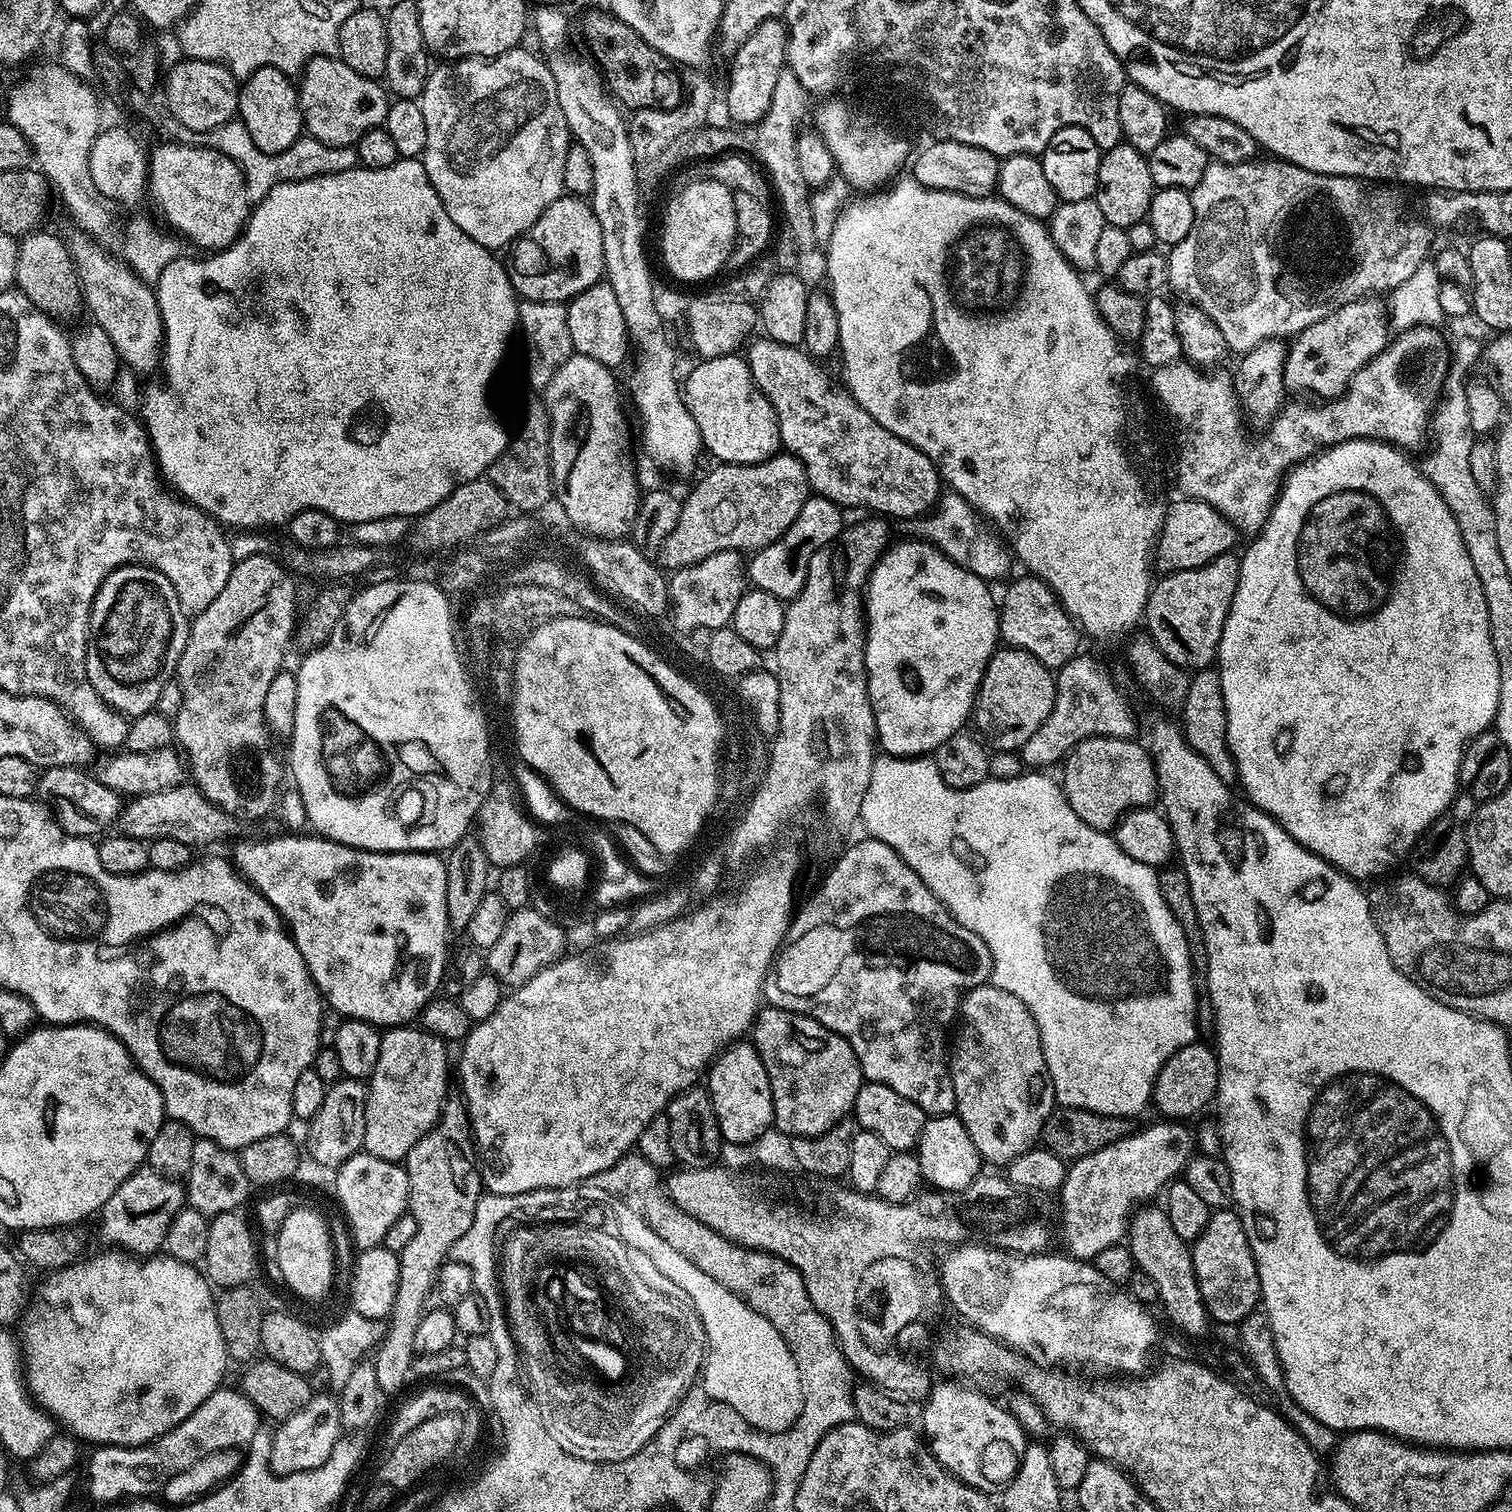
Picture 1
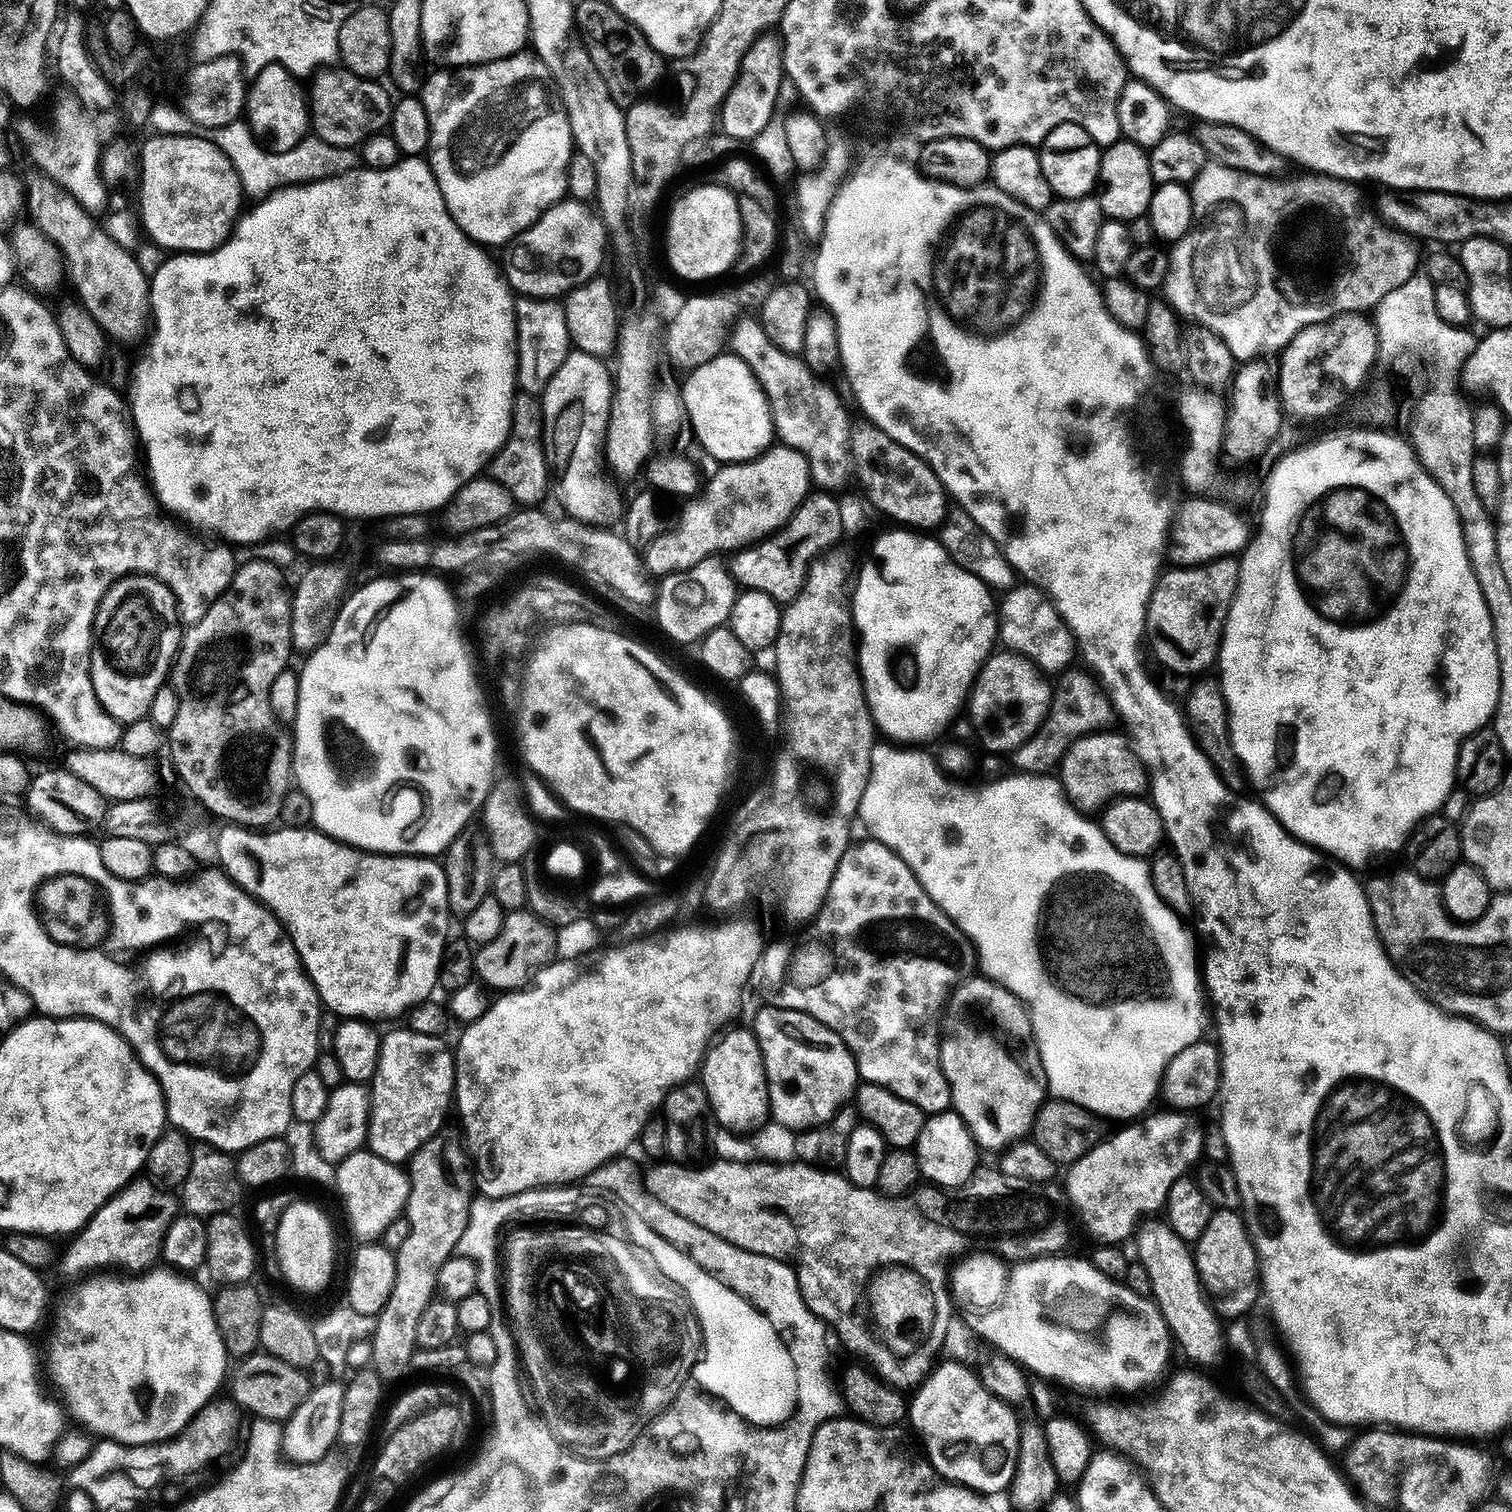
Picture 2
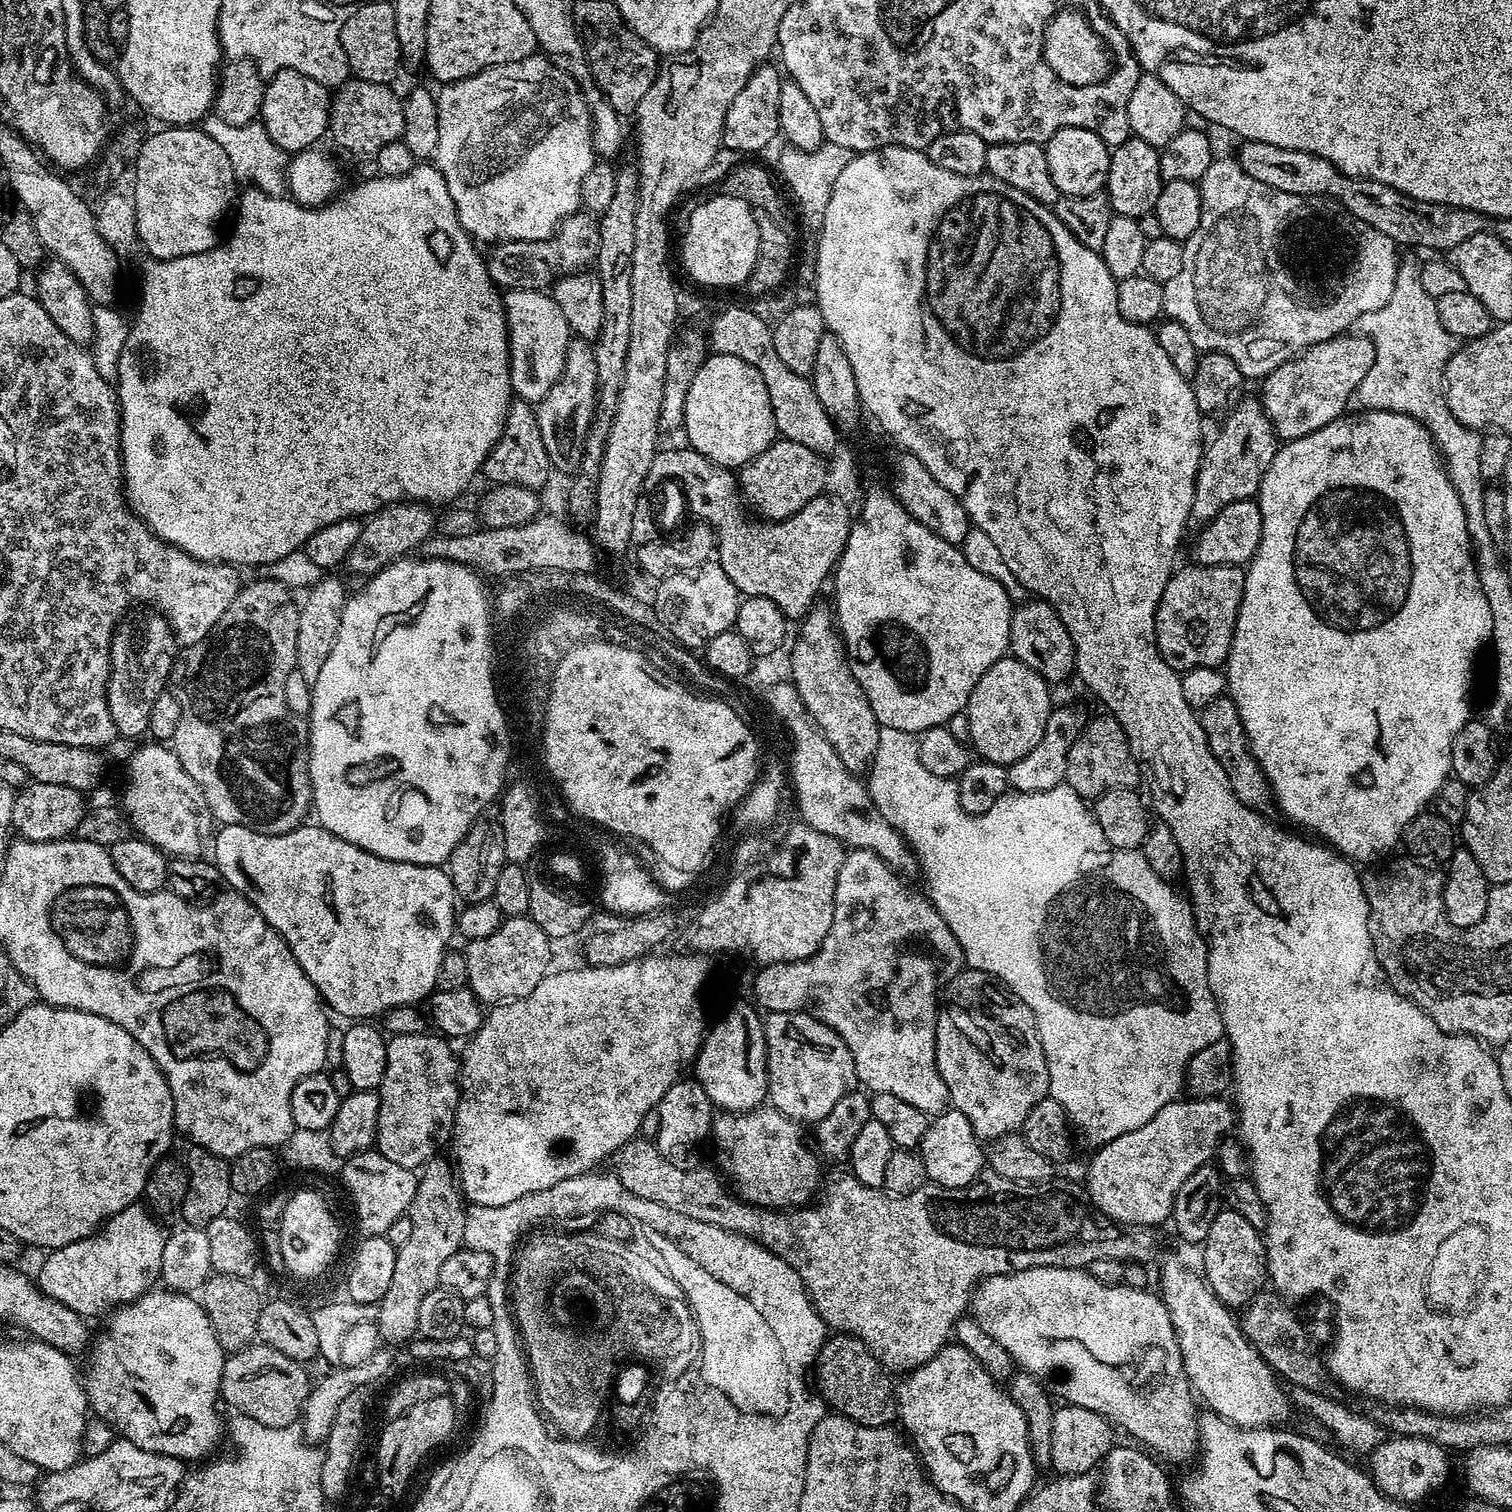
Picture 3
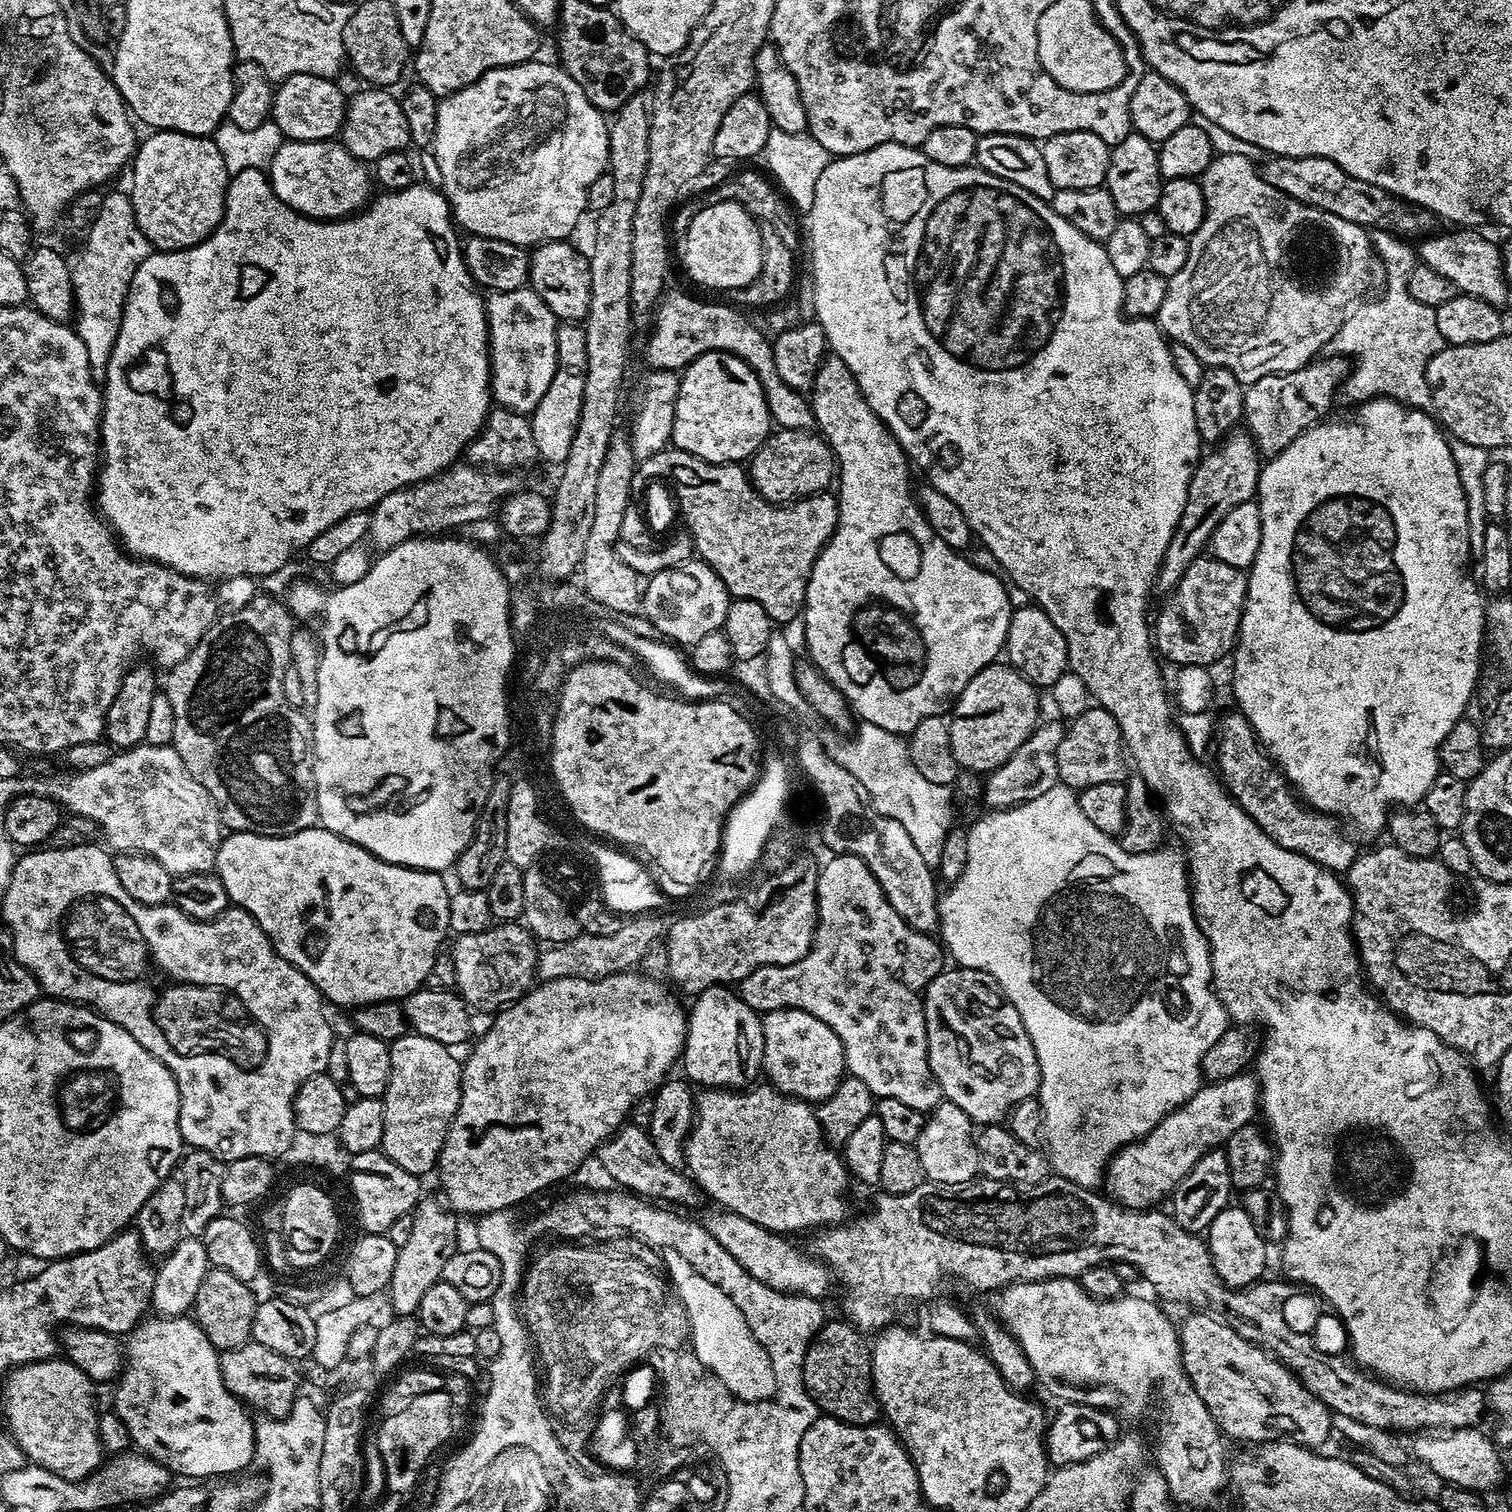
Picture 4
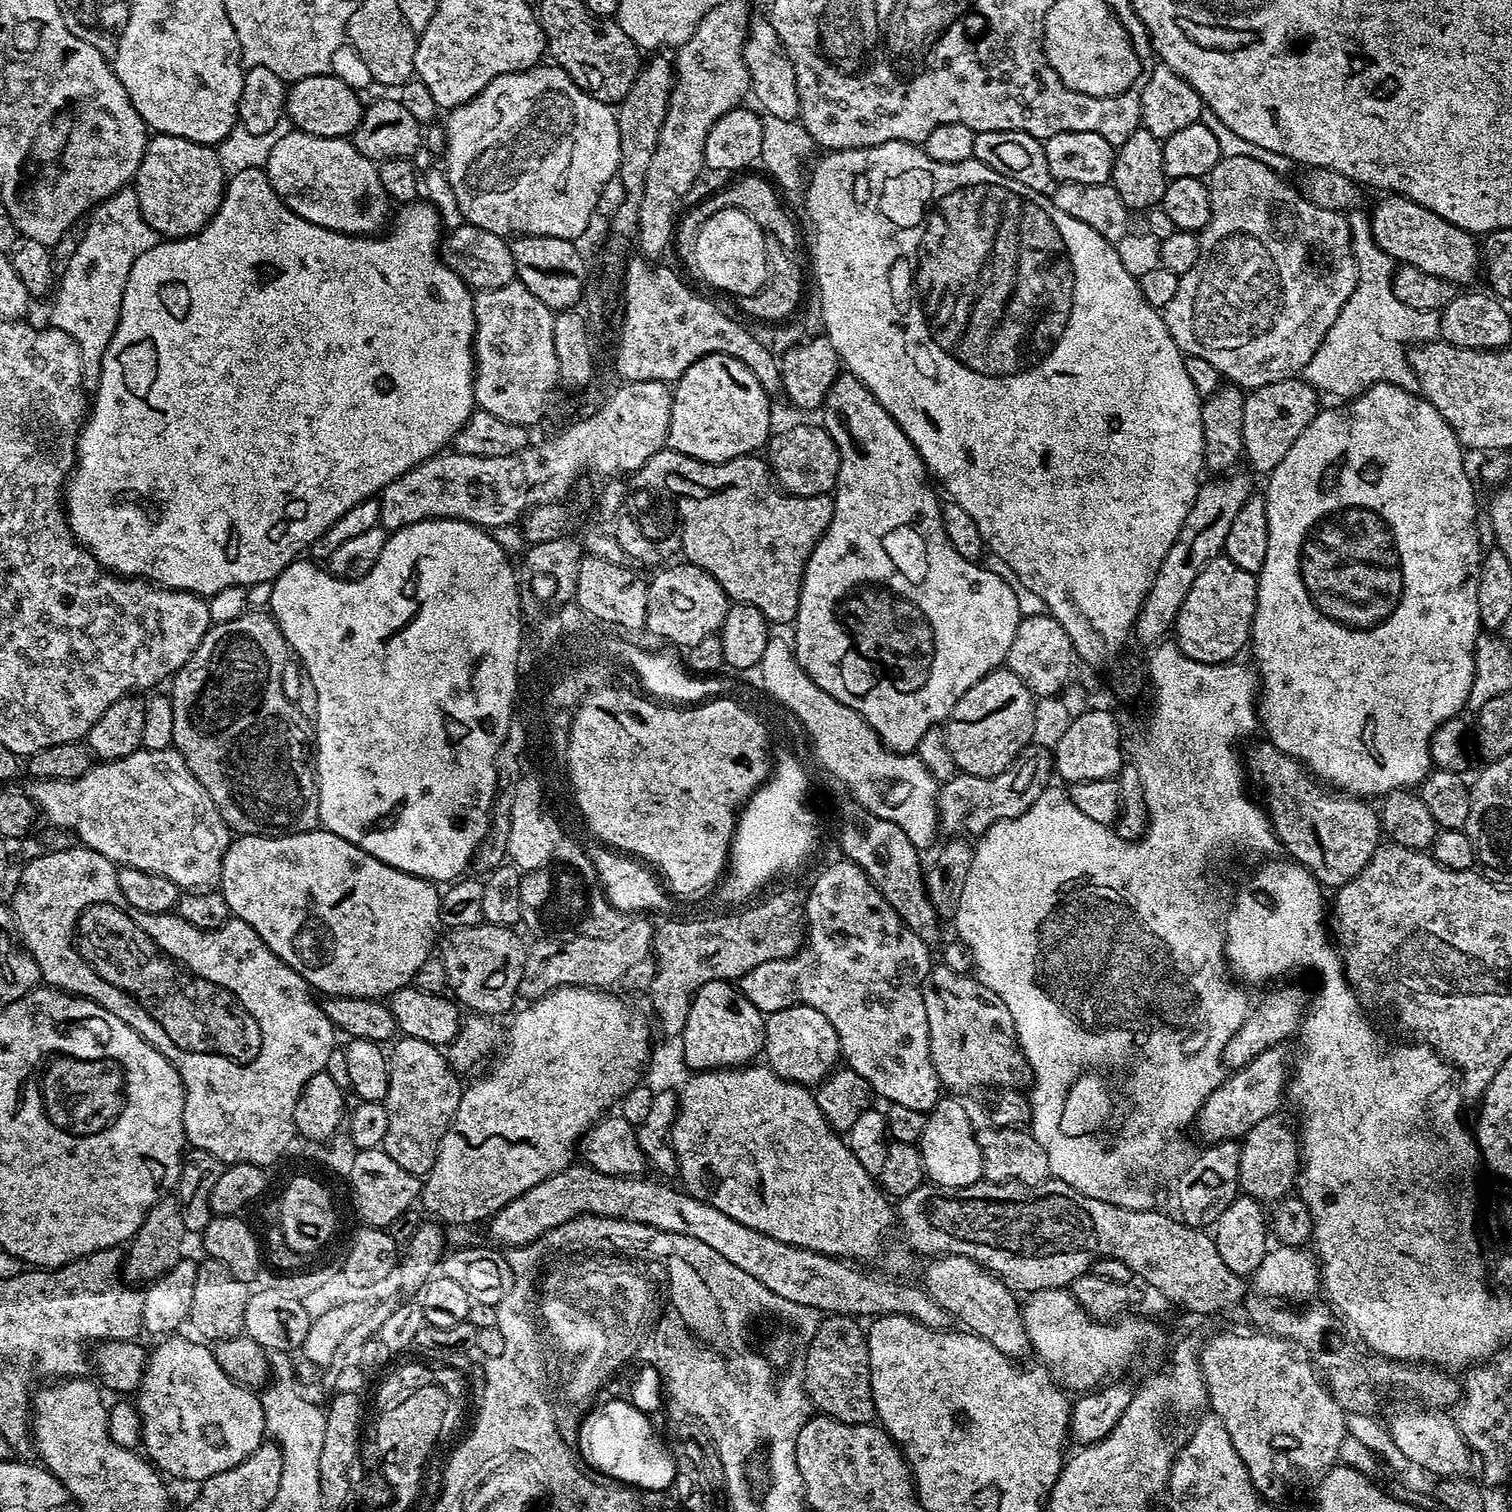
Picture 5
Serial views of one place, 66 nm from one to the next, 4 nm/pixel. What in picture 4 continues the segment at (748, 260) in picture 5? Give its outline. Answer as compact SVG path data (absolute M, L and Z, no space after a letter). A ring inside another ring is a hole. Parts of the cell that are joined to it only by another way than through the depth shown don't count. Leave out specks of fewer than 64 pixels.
M723 200L717 204L711 202L705 204L705 208L700 208L693 214L692 221L689 222L688 229L684 232L684 268L688 271L689 278L692 279L694 283L701 284L704 288L733 288L733 290L739 290L748 287L748 285L754 282L754 278L758 278L762 266L764 247L762 246L762 238L760 237L760 224L745 208L733 200Z

